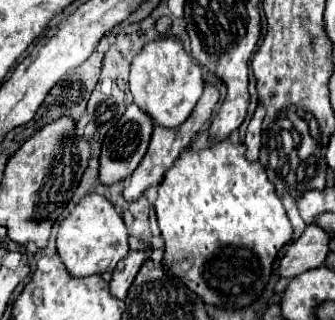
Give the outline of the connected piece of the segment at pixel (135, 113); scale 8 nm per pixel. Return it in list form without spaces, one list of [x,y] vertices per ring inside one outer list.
[[[136,103],[128,105],[126,113],[118,119],[118,123],[108,131],[108,135],[104,139],[102,155],[100,155],[100,181],[102,183],[112,185],[112,183],[118,183],[132,175],[132,171],[138,167],[138,163],[142,161],[142,157],[148,149],[152,129],[154,129],[152,117],[148,113],[144,113]]]

